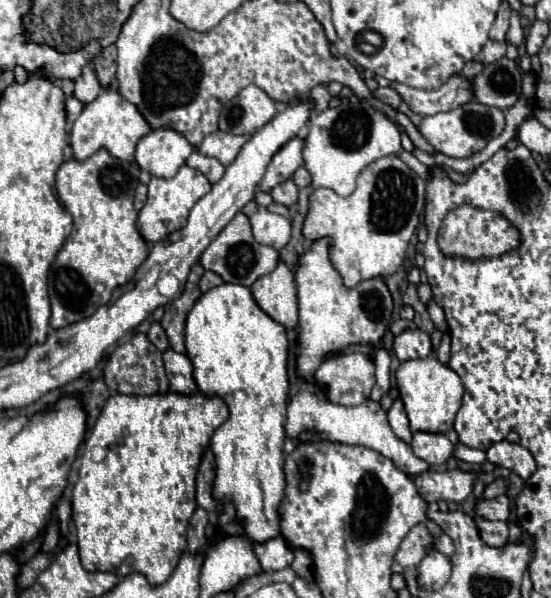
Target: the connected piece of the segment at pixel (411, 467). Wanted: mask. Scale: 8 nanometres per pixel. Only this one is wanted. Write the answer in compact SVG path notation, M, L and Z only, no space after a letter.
M301 389L287 405L285 435L295 439L303 431L315 431L315 429L317 429L317 433L327 437L327 441L339 441L339 443L347 443L347 445L363 445L363 447L373 449L373 451L385 455L387 459L391 459L407 475L419 475L429 469L429 463L419 459L407 443L403 443L399 437L395 437L395 433L389 427L387 413L383 411L383 407L377 401L367 399L365 403L361 403L357 407L345 407L345 405L331 403L327 397L313 393L311 389Z

